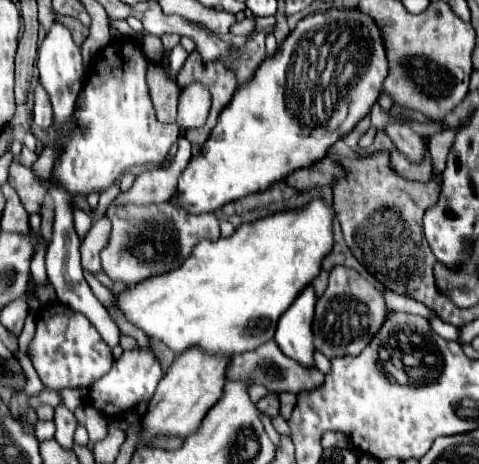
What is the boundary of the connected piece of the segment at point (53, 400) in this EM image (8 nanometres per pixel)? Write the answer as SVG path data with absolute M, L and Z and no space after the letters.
M44 389L38 397L34 397L34 399L30 399L30 405L36 409L40 403L46 403L46 405L50 405L50 407L58 407L60 403L62 403L62 399L60 399L60 395L56 391L48 391L48 389Z

